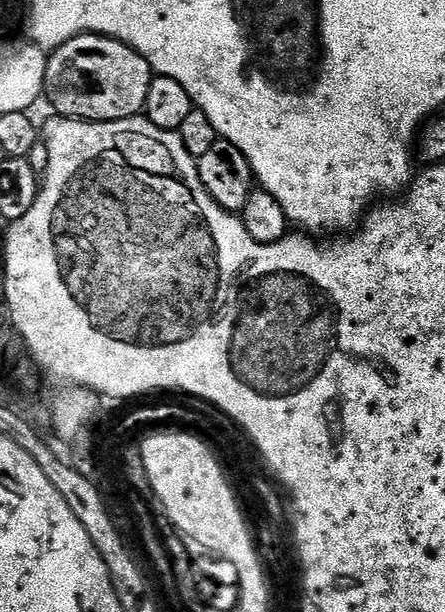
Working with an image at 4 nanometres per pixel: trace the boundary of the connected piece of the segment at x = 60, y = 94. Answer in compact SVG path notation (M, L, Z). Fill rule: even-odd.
M74 36L47 57L43 91L45 100L63 118L124 120L143 112L153 73L149 62L127 44L109 36Z

